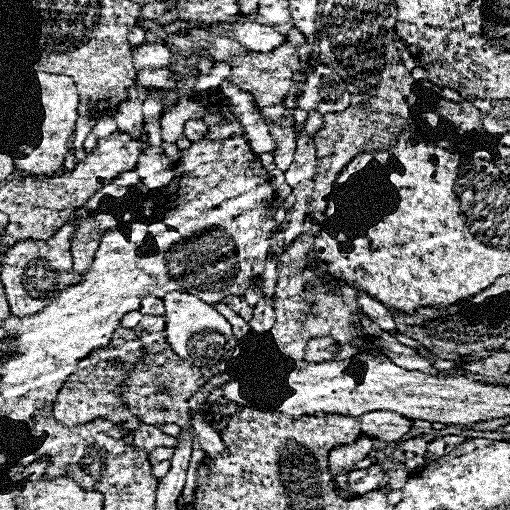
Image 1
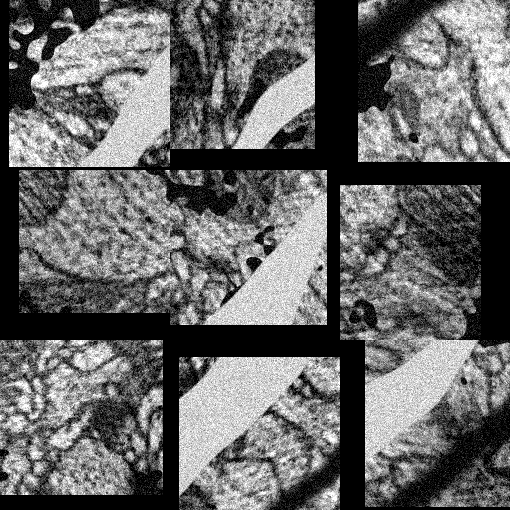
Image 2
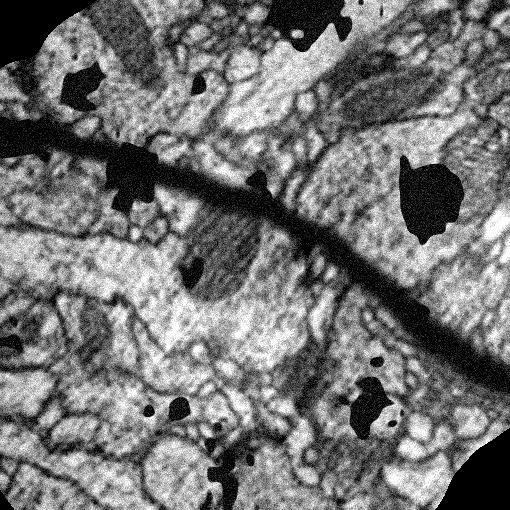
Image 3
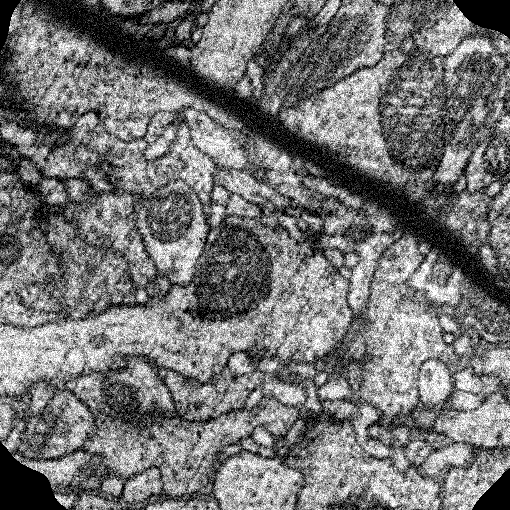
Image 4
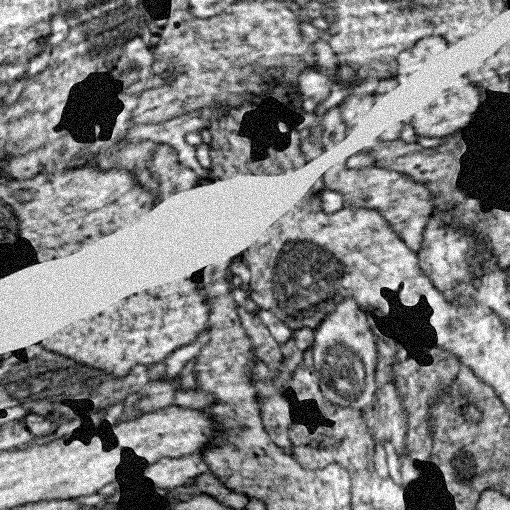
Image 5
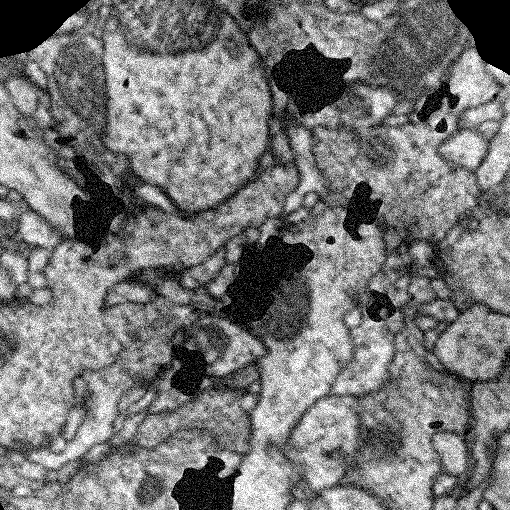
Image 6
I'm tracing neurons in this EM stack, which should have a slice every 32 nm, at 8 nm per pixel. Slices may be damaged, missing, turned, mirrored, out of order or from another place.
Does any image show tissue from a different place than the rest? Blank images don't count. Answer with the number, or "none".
none

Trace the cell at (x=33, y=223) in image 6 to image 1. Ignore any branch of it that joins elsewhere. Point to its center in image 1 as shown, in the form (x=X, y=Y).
(x=385, y=426)

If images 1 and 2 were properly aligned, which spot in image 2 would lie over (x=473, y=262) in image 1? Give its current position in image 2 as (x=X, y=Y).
(x=61, y=236)

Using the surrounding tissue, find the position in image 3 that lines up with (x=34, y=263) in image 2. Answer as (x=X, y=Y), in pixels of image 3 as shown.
(x=437, y=111)

